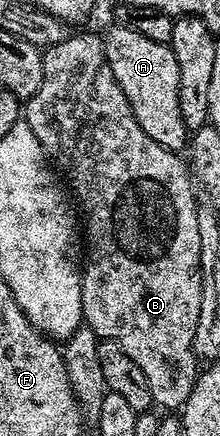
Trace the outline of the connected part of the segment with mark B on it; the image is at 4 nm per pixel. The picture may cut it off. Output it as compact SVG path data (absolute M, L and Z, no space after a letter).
M73 32L62 43L47 46L43 50L43 55L42 87L38 87L35 95L26 102L26 120L34 131L34 135L38 135L38 143L42 143L45 153L54 162L55 168L61 174L68 173L69 182L67 181L67 184L70 186L83 216L84 213L88 216L88 225L86 221L86 260L83 262L80 278L82 311L84 312L83 324L90 326L97 337L118 343L118 347L122 347L122 351L126 351L126 355L130 355L130 359L134 359L134 363L138 363L138 367L142 367L142 375L146 375L146 383L150 383L150 395L157 406L161 405L164 411L179 410L186 403L186 399L190 399L190 391L194 391L194 383L198 376L198 368L196 369L198 358L194 351L194 335L198 327L198 311L202 307L200 236L198 235L198 215L196 214L198 193L194 188L189 166L179 152L154 143L154 139L150 139L150 135L146 135L146 131L142 131L142 127L138 127L122 87L118 87L118 79L114 79L114 71L110 71L110 63L104 54L104 43L99 36L95 37L92 33Z

